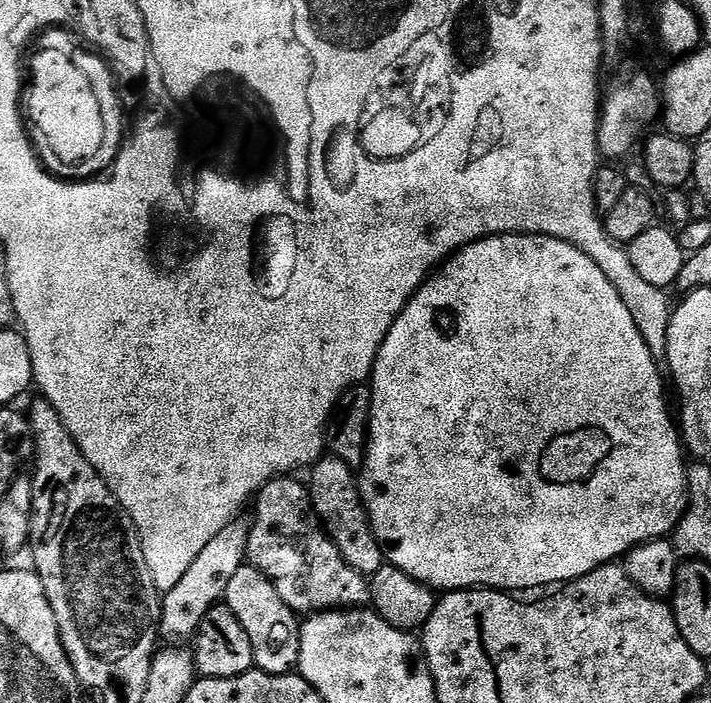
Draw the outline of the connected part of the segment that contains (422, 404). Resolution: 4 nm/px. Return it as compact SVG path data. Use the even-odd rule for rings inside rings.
M513 234L510 236L485 236L482 240L475 240L465 248L448 257L429 275L408 300L408 305L398 314L394 326L386 334L382 346L378 350L376 365L372 367L370 387L372 389L372 417L368 423L368 455L364 457L364 466L358 476L360 497L364 499L364 508L368 511L368 520L372 524L372 533L376 541L384 550L387 563L398 566L398 570L406 570L418 582L428 585L433 590L443 590L445 593L457 590L499 590L505 594L520 594L527 588L544 588L547 584L563 586L575 582L583 576L591 576L596 568L603 568L619 561L624 553L647 540L663 540L671 537L676 526L684 517L688 509L688 469L684 464L686 449L682 443L682 433L674 419L674 412L668 409L668 400L664 397L664 380L660 377L661 365L650 354L642 334L638 334L638 326L634 326L634 318L630 318L630 310L626 310L626 302L618 298L618 290L610 286L610 278L582 254L574 246L562 242L558 238L549 236L530 236L527 234Z

